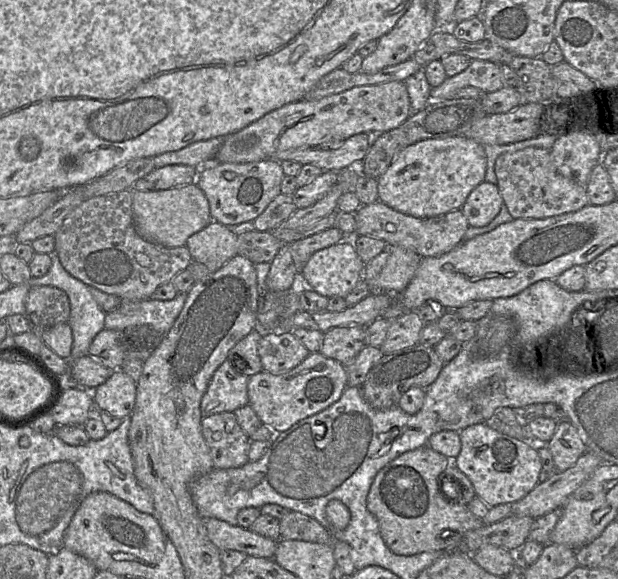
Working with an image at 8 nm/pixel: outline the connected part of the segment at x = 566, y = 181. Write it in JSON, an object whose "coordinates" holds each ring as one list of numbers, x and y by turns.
{"coordinates":[[527,147,503,153,495,161,495,174,503,202,514,219,542,219,574,212,589,204,586,185,561,175,547,149]]}

